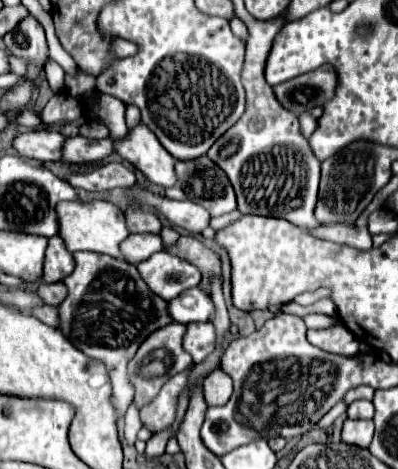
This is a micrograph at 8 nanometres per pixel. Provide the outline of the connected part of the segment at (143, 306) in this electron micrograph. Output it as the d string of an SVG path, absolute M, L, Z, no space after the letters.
M78 251L74 253L74 261L74 271L62 281L68 287L68 295L66 301L58 305L58 329L84 355L106 365L112 381L112 405L118 419L122 419L134 395L126 375L128 361L152 331L172 323L168 303L154 295L138 275L136 265L124 259L98 255L92 251Z

